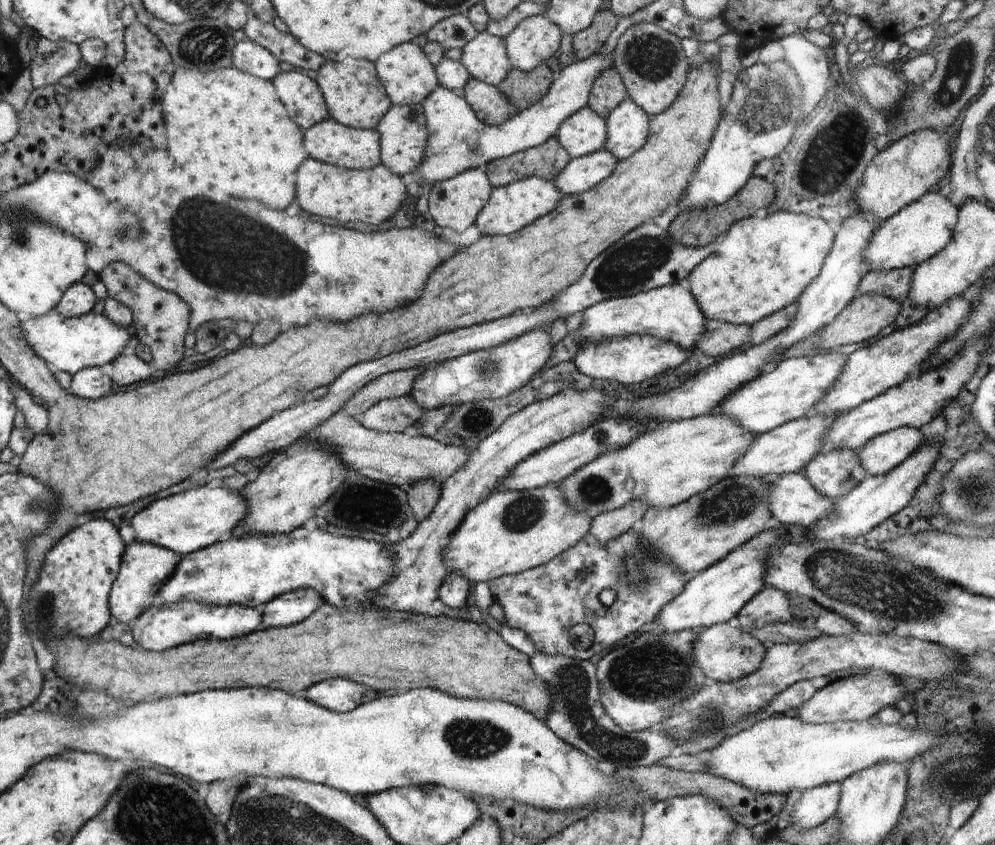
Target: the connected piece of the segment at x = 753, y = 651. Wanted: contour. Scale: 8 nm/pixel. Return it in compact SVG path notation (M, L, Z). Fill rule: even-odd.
M718 623L697 630L697 639L693 647L696 664L704 671L708 680L727 683L752 674L761 665L765 652L762 643L750 632L741 627L732 627L730 623Z

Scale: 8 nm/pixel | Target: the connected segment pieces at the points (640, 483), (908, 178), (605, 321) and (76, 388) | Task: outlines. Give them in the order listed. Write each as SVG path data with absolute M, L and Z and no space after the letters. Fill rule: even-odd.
M712 412L691 419L662 421L653 429L646 430L624 448L599 456L595 461L579 468L561 482L560 488L572 508L587 512L587 515L592 518L603 512L620 508L632 499L648 501L649 508L671 507L726 479L731 474L734 463L747 452L755 438L756 436L747 431L736 419L733 420L731 416L720 412Z
M935 130L918 131L878 151L864 169L861 178L858 196L860 209L873 212L880 222L884 222L911 202L916 202L929 193L950 170L948 137L947 132L941 134Z
M679 283L664 285L627 297L611 298L584 310L584 329L580 333L579 346L588 341L601 341L608 337L624 335L650 335L666 342L673 342L685 351L694 350L705 333L705 316L692 293Z
M88 367L71 377L68 390L81 399L95 401L108 396L111 388L111 378L100 367Z

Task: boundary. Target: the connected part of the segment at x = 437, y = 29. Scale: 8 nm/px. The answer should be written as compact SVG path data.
M462 13L443 18L426 32L428 40L437 42L445 50L449 48L463 50L478 33L467 15Z

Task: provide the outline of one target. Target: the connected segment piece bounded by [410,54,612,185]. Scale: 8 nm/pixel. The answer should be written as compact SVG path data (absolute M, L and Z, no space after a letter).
M598 54L569 64L554 78L548 92L537 103L512 115L500 126L487 125L481 121L462 93L448 90L439 84L421 103L427 120L428 138L421 163L410 176L420 184L432 185L465 170L483 168L490 161L544 144L557 135L564 120L587 104L594 79L606 67L612 66L607 60L607 57Z

